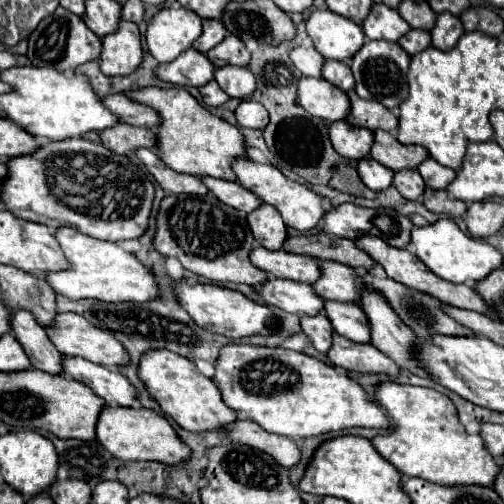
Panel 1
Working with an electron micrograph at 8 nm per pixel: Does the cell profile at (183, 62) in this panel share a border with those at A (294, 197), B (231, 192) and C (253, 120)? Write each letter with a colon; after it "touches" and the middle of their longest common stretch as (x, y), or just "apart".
A: apart
B: apart
C: apart

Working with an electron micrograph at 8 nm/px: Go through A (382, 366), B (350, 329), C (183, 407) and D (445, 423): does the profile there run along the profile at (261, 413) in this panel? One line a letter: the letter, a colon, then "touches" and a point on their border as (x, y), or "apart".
A: touches (338, 367)
B: apart
C: touches (222, 399)
D: touches (385, 412)

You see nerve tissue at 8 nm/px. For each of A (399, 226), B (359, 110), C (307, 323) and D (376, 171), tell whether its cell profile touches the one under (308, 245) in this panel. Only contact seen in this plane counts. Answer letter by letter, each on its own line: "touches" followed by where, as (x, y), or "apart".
A: touches (338, 236)
B: apart
C: apart
D: apart

